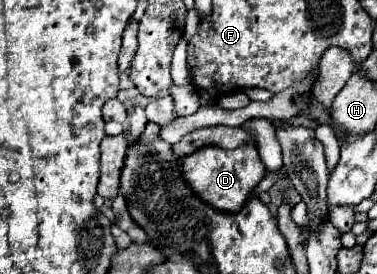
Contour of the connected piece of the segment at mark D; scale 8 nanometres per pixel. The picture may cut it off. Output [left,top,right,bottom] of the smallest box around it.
[182,144,266,212]

